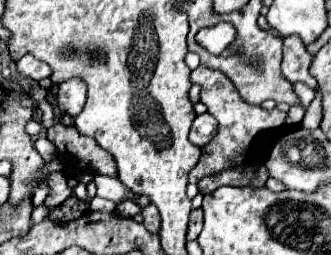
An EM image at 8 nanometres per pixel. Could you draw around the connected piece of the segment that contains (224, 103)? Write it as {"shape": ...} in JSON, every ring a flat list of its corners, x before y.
{"shape":[[198,65,190,79,194,83,198,83,202,87,202,93,200,93,200,101,208,107,208,113,218,121,218,131,216,135,202,147,202,155,200,155,200,161,196,163,196,167,190,171,190,181,196,183,200,181,202,177,206,175,212,175,212,173,218,173,226,167,232,167,232,165,238,165,238,163,244,163,244,157,252,145,252,139,254,135,262,133,262,131,270,131,270,129,278,129,282,127,284,119,286,119,286,113,278,111,278,109,272,109,272,111,266,111,262,107,256,107,256,105,250,105,246,103,238,91,234,91,230,79,226,79,226,75,222,71,216,71,216,69,208,69,204,65]]}

